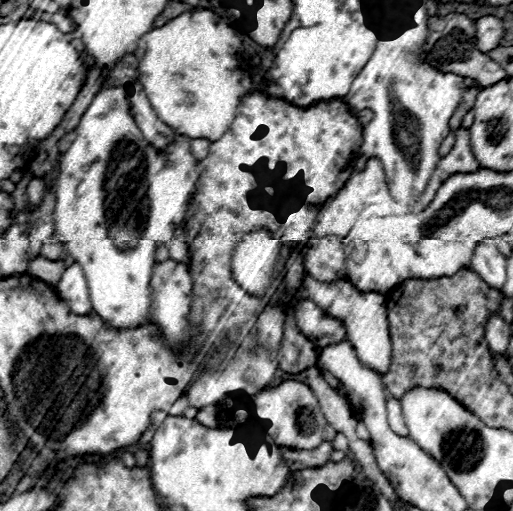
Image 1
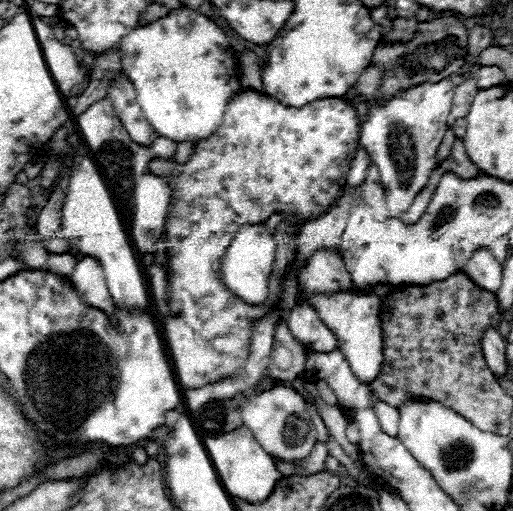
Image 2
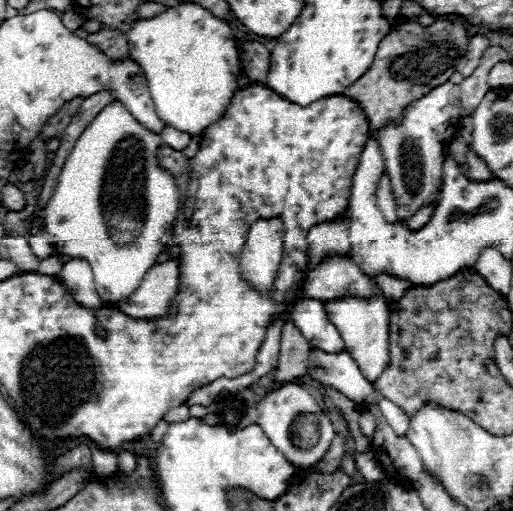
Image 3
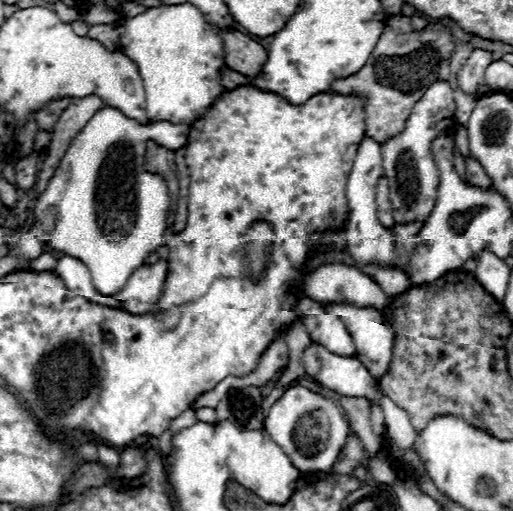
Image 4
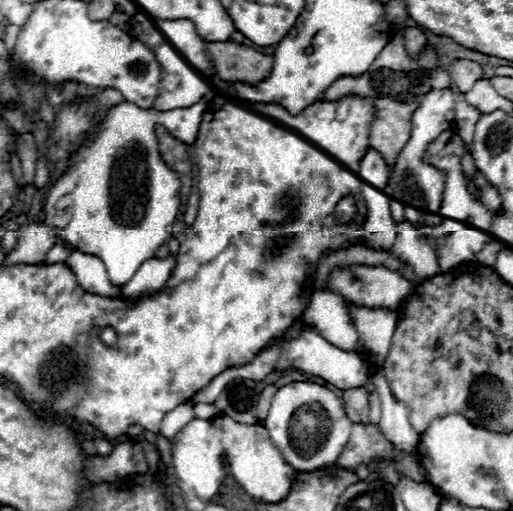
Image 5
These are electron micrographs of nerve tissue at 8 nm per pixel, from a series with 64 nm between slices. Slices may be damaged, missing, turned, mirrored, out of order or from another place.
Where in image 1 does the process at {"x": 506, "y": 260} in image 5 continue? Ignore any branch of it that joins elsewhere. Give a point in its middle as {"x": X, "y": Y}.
{"x": 488, "y": 263}

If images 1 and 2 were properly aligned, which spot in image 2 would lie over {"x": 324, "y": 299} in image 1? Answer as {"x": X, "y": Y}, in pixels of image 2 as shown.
{"x": 318, "y": 301}

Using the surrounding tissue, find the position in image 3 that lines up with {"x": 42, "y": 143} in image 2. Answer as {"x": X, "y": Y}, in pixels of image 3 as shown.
{"x": 30, "y": 148}

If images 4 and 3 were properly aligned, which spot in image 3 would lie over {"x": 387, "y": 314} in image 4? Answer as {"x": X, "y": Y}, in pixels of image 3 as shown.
{"x": 394, "y": 315}

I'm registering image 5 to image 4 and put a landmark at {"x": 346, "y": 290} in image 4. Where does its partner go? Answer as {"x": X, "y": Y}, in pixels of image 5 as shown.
{"x": 359, "y": 283}

